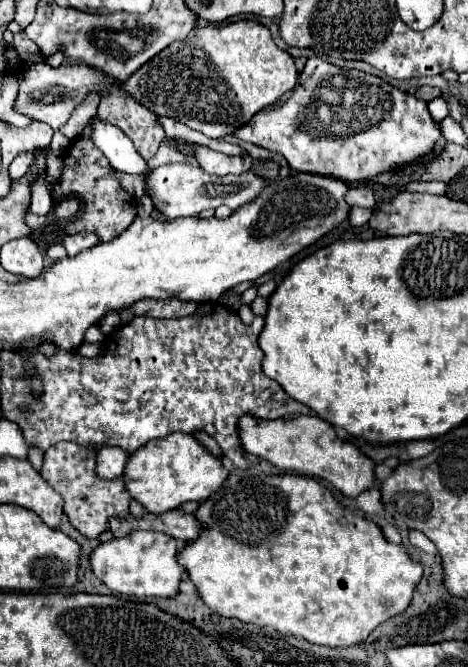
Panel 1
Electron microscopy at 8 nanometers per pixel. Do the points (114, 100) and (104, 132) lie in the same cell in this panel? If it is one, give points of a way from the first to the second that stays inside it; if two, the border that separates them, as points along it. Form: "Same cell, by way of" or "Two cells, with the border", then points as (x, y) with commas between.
Two cells, with the border (96, 117), (102, 118), (123, 129), (123, 132), (133, 141), (137, 152), (147, 161)

